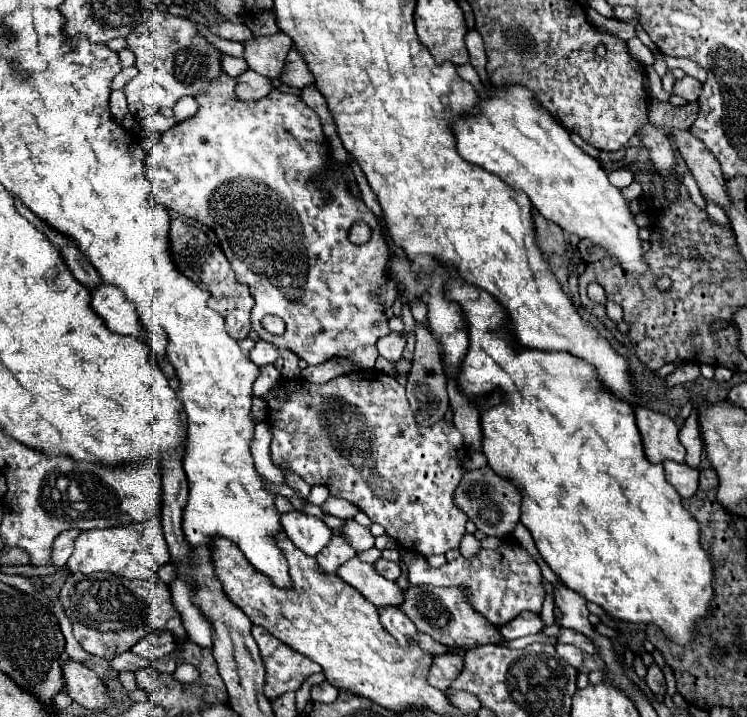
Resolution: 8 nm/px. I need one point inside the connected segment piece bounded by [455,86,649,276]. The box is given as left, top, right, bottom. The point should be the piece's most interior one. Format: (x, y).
(512, 137)

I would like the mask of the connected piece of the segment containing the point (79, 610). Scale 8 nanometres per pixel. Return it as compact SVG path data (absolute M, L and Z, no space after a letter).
M97 572L89 576L71 574L59 592L59 600L83 650L105 660L127 652L151 630L167 630L177 642L185 638L181 618L171 604L169 586L161 580L127 580L109 572Z

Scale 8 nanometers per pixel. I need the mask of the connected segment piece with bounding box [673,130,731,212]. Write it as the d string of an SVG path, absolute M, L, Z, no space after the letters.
M689 130L685 132L675 132L675 146L683 160L687 162L693 178L699 184L699 190L707 202L717 204L721 210L729 212L731 210L731 196L725 186L725 178L721 176L719 162L715 156L699 142L697 138L691 136Z

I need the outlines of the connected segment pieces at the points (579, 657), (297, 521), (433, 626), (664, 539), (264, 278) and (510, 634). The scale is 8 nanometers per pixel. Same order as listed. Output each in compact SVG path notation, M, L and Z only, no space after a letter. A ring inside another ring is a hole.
M557 644L557 654L573 668L581 668L583 664L583 652L575 646L569 646L569 644Z
M297 510L283 514L281 524L289 540L307 556L319 554L333 536L331 528L319 516L309 516Z
M409 586L407 590L403 590L403 604L399 608L415 622L421 632L429 634L435 642L441 642L445 646L469 650L483 644L503 642L499 632L495 632L495 626L491 626L479 612L471 610L467 594L459 586Z
M449 278L447 282L447 298L455 300L461 304L465 316L467 316L467 324L469 324L469 352L463 360L461 366L461 374L459 374L459 388L465 392L467 398L481 402L483 396L487 396L491 390L501 390L503 392L503 404L499 406L491 406L485 408L481 414L481 428L483 428L483 454L487 456L487 462L491 468L495 468L499 474L511 478L515 484L519 484L521 494L523 494L523 504L521 504L521 522L529 528L535 546L539 550L539 554L543 556L543 560L547 562L547 566L559 576L559 580L575 590L577 594L581 594L585 600L599 604L607 614L611 614L617 620L625 620L625 622L643 622L643 624L655 624L665 636L667 640L679 644L679 646L687 646L691 644L697 636L697 620L707 618L711 614L709 604L715 598L715 590L713 590L713 578L715 578L715 566L711 562L711 554L707 554L699 542L699 524L695 522L695 518L691 518L689 510L683 508L681 504L681 496L677 494L677 490L665 480L663 474L663 466L661 464L653 464L647 460L645 452L643 452L643 442L641 442L641 434L637 430L635 424L635 414L633 414L633 406L625 400L615 398L613 394L605 392L605 388L599 384L599 378L595 374L595 368L587 362L583 362L581 358L575 358L567 352L541 352L541 350L529 350L529 348L521 348L519 344L515 344L515 340L511 340L511 336L507 336L507 332L503 332L503 326L507 322L507 314L503 312L503 308L499 306L499 302L467 284L461 282L459 278Z
M225 72L207 88L205 94L199 94L195 96L195 100L199 102L199 110L193 118L189 120L183 120L179 124L175 124L173 128L169 128L167 132L161 134L159 142L147 152L147 176L151 180L151 198L165 206L165 208L171 208L183 216L189 216L189 218L195 218L203 224L209 224L215 234L219 236L219 242L221 242L221 248L227 256L227 260L231 262L235 274L237 274L237 280L239 282L245 282L251 290L251 296L255 298L255 306L251 310L251 326L253 330L267 342L273 342L275 346L279 348L289 348L291 352L295 352L299 358L303 358L305 362L309 362L311 366L319 366L335 356L347 356L349 360L355 360L355 364L359 369L369 369L375 366L377 356L377 348L375 348L375 342L383 336L387 336L391 330L387 326L387 316L383 312L383 304L381 300L377 298L379 294L379 288L383 282L387 282L387 264L389 264L389 252L387 252L387 244L383 240L383 234L381 234L381 226L379 226L379 218L355 196L351 196L351 192L347 190L347 184L345 184L345 178L339 170L335 170L333 166L333 158L329 156L331 154L331 148L327 144L327 138L323 134L323 128L321 128L321 120L317 116L317 112L313 108L309 108L301 96L295 96L295 94L285 94L285 92L279 92L279 90L271 90L271 94L263 100L257 100L257 102L243 102L239 98L235 98L235 78L227 76ZM323 186L329 188L329 194L327 194L327 200L325 204L315 204L313 202L313 194L323 190ZM355 220L365 220L369 226L371 226L371 240L367 244L361 244L361 246L355 246L353 242L349 242L347 238L347 232L351 228L351 224ZM265 314L275 314L275 316L281 316L287 324L287 330L283 336L273 336L269 334L263 326L261 326L261 318Z
M523 612L519 618L503 624L503 626L497 626L497 630L501 632L501 636L505 640L513 640L513 638L521 638L521 636L529 636L529 634L537 634L545 628L545 624L541 622L539 614L533 614L533 612Z

